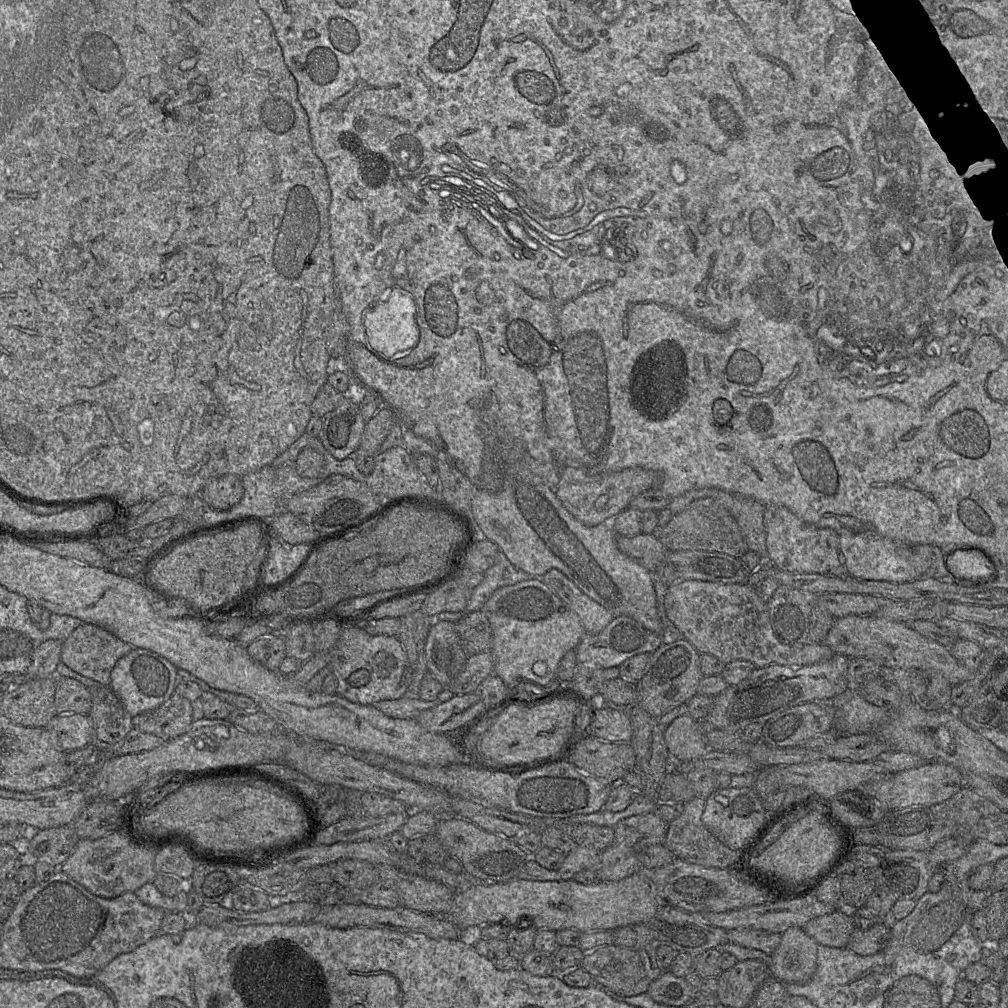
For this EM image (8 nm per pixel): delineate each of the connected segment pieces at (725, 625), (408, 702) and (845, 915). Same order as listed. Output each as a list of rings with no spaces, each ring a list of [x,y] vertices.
[[[685,580],[669,586],[664,600],[666,615],[681,636],[699,653],[711,654],[729,663],[745,660],[758,668],[770,664],[812,665],[829,660],[835,653],[822,642],[784,644],[773,633],[767,602],[747,584],[724,584],[701,580]]]
[[[444,688],[433,701],[424,701],[414,696],[403,696],[395,700],[379,701],[372,704],[372,706],[391,718],[416,719],[421,711],[435,707],[454,695],[449,689]]]
[[[837,909],[811,919],[803,930],[819,945],[845,948],[855,928],[851,911]]]

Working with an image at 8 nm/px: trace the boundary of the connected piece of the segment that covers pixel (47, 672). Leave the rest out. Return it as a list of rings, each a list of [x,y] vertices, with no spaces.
[[[47,640],[37,644],[31,655],[31,664],[26,675],[29,678],[49,678],[55,676],[57,664],[61,661],[63,641]]]

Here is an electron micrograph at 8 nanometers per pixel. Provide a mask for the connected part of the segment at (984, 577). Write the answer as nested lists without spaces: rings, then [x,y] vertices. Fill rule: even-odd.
[[[965,548],[956,550],[946,560],[950,573],[958,579],[986,582],[995,575],[995,564],[981,550]]]

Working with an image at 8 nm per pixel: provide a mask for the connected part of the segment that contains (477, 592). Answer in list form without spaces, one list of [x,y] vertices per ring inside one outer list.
[[[499,550],[496,561],[492,567],[484,573],[482,582],[472,589],[471,597],[461,612],[441,612],[432,618],[432,624],[439,621],[456,623],[471,612],[480,611],[491,595],[503,586],[514,585],[521,581],[534,578],[527,572],[515,567]]]

